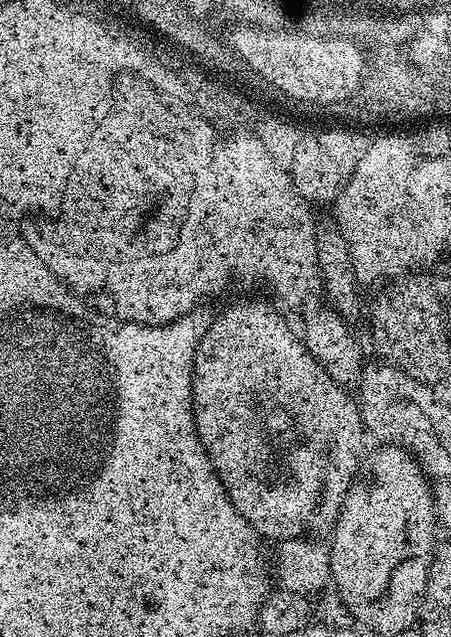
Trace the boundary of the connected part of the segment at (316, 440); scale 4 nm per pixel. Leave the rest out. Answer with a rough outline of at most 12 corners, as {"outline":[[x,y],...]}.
{"outline":[[265,302],[212,317],[197,436],[237,512],[323,536],[359,402]]}

